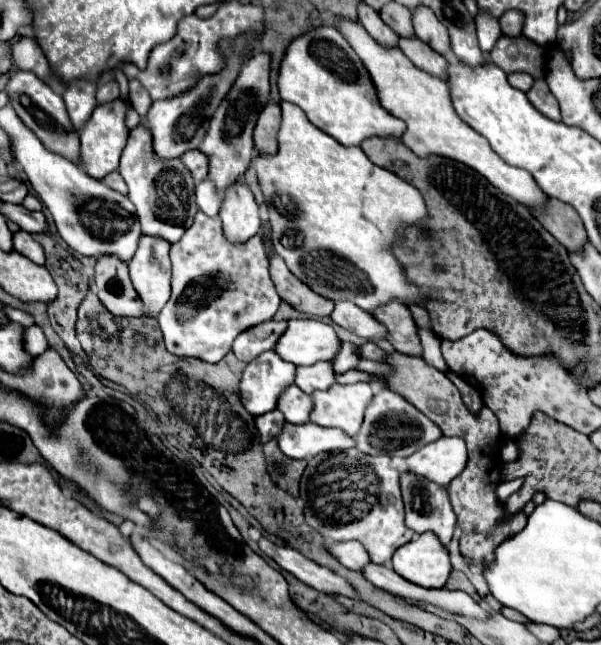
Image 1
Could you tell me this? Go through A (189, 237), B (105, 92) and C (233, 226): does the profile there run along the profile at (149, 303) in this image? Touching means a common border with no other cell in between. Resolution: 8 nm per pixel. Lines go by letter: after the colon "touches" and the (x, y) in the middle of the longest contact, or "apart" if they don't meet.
A: touches (170, 280)
B: apart
C: apart

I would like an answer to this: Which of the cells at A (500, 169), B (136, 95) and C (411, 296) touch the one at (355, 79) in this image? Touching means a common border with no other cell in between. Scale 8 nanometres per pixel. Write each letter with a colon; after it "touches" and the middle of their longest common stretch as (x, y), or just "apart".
A: touches (372, 81)
B: apart
C: touches (317, 126)

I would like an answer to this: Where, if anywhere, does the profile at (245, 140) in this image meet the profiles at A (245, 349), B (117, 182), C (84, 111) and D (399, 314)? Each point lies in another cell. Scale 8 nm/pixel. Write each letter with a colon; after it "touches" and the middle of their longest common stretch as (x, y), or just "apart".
A: apart
B: apart
C: apart
D: apart

